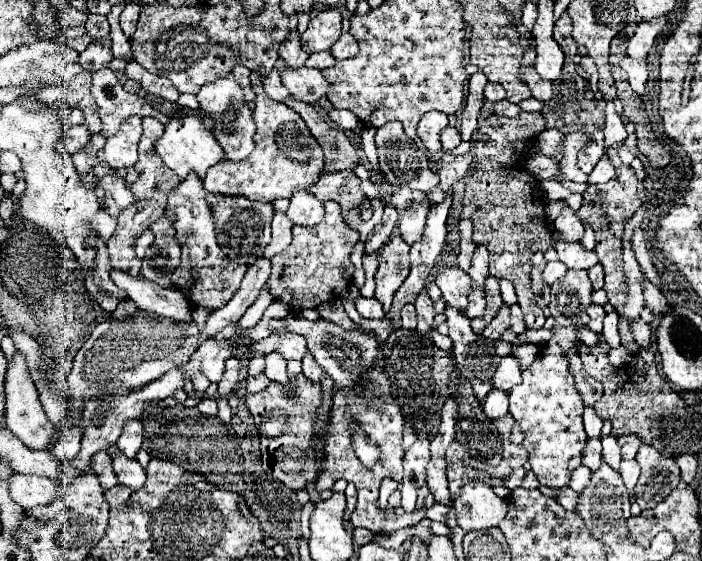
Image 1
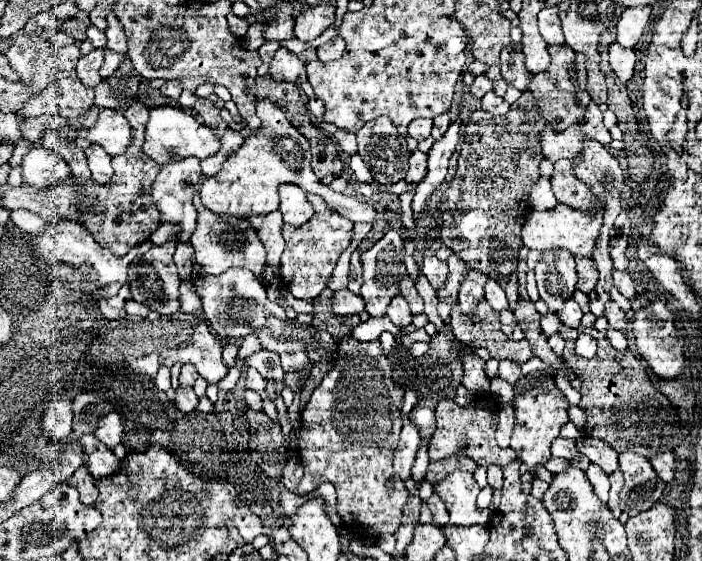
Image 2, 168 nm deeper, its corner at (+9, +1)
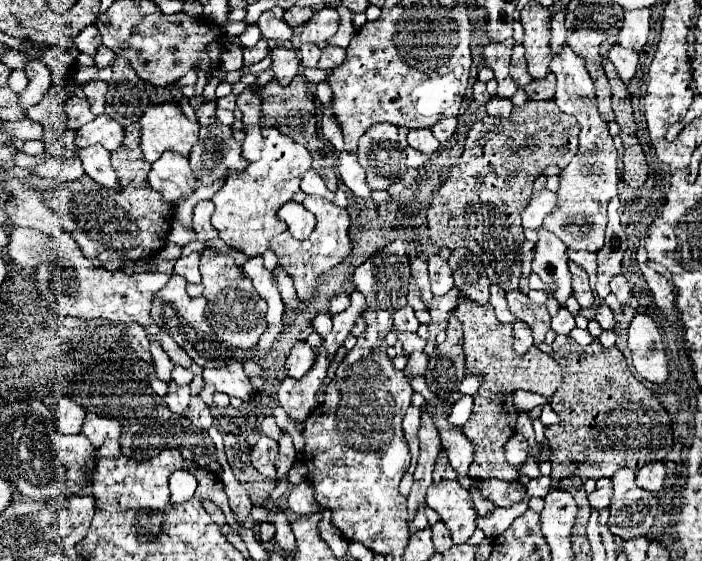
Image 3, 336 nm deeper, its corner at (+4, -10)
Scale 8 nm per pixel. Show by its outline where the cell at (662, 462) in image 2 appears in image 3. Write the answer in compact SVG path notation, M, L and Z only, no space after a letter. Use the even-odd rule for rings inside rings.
M650 462L650 464L642 466L640 470L636 470L636 484L640 484L640 488L644 488L648 492L658 492L664 486L664 476L666 476L664 464Z

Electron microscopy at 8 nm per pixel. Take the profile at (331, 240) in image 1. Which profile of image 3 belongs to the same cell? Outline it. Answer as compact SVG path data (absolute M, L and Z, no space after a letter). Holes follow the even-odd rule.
M306 196L304 198L304 208L310 210L316 216L316 228L310 234L310 238L298 242L290 236L290 232L282 232L278 236L274 236L270 240L270 250L276 252L278 256L278 264L280 268L284 268L284 272L288 276L292 276L294 284L296 284L296 292L300 300L308 300L312 296L312 288L314 282L320 274L328 272L330 268L334 268L336 264L340 264L352 250L352 242L348 238L348 228L350 228L350 216L344 208L338 208L336 204L332 204L330 200L322 198L322 196Z

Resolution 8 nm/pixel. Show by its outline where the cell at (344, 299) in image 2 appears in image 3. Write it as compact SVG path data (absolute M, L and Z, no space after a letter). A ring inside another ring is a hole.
M336 294L330 298L330 306L328 306L328 312L330 314L338 314L342 310L346 310L350 306L350 296L348 294Z

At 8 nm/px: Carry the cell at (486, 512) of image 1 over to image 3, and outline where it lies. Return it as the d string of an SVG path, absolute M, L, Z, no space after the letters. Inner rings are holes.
M458 482L430 484L426 504L440 514L442 522L452 532L454 544L464 544L476 530L476 510L468 500L468 490L464 490Z

